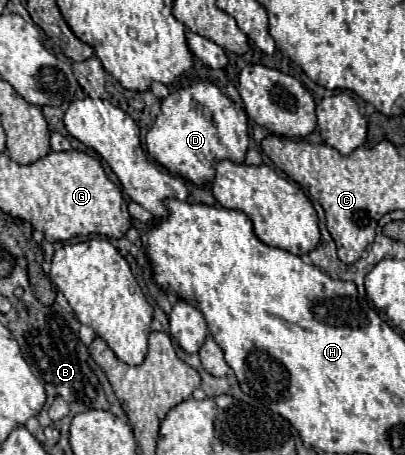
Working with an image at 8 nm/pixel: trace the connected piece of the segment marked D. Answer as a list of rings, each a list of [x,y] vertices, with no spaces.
[[[192,78],[188,82],[176,84],[170,90],[170,94],[160,100],[160,114],[154,126],[150,128],[150,132],[146,134],[146,146],[148,146],[148,154],[172,174],[180,174],[182,178],[194,184],[204,184],[214,176],[214,168],[212,168],[214,160],[228,158],[238,164],[244,162],[244,154],[248,150],[248,118],[246,112],[238,108],[228,96],[224,96],[216,84],[208,80]]]

